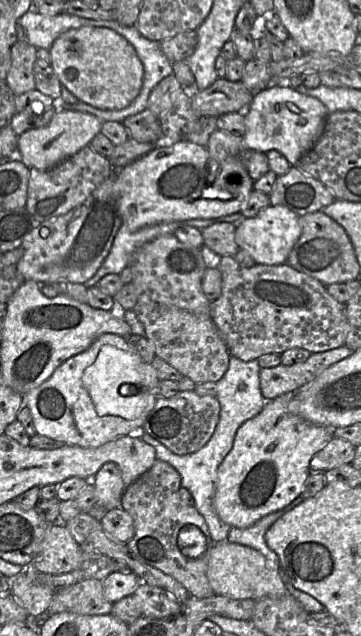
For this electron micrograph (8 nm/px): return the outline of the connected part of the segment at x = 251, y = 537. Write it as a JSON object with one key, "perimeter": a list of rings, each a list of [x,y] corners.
{"perimeter":[[[300,495],[283,509],[266,515],[248,528],[231,528],[228,533],[227,541],[241,544],[259,551],[268,561],[271,561],[274,564],[274,569],[278,569],[282,576],[279,557],[266,544],[265,533],[277,519],[304,500],[304,497]]]}

